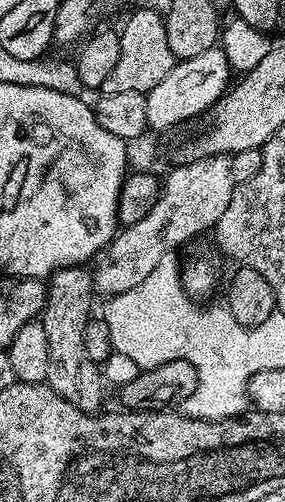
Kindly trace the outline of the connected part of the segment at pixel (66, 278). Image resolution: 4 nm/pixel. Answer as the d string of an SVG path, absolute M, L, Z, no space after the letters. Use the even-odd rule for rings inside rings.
M82 265L69 266L56 270L46 283L45 307L39 321L43 324L47 337L47 376L46 385L68 403L81 411L96 413L103 402L105 382L98 363L91 361L84 347L86 324L92 317L91 306L95 299L92 273Z

